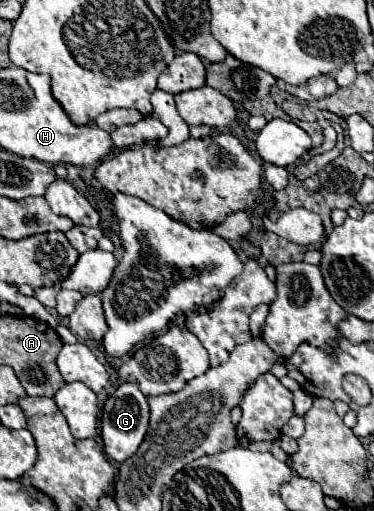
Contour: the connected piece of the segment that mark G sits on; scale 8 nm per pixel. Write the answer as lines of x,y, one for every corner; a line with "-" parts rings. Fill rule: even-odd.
125,382
121,384
105,402
103,406
103,416
101,416
101,438
103,438
103,450
107,454
109,460
115,462
125,462
127,458
131,458
139,444
145,438
149,426
149,404
147,398
143,396
143,392
137,388
137,384

